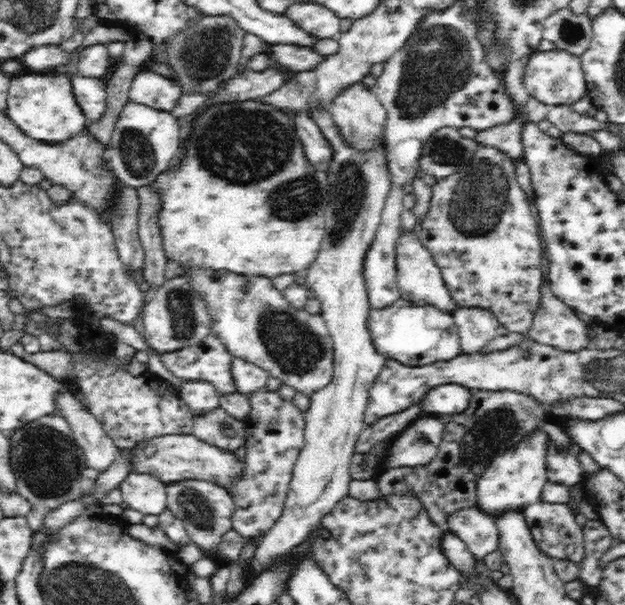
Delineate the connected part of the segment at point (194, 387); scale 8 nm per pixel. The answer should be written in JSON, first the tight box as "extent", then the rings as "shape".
{"extent":[181,379,220,415],"shape":[[[207,379],[183,380],[181,397],[192,415],[220,406],[219,396],[214,384]]]}

